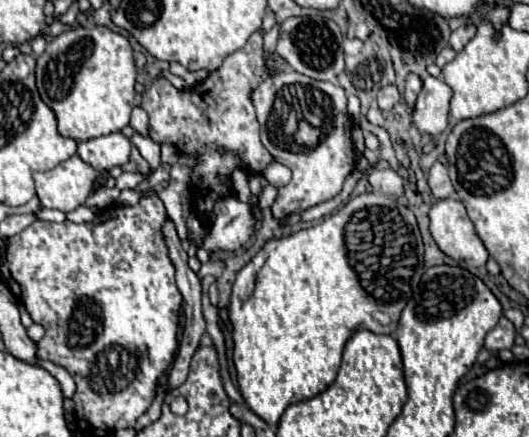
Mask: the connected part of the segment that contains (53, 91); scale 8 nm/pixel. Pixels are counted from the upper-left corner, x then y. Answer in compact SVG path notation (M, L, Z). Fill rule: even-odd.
M74 27L50 41L44 55L36 59L36 87L54 111L58 121L58 133L74 141L88 141L94 137L110 135L128 125L130 113L134 107L134 85L136 85L136 67L132 57L132 47L126 37L112 33L106 27Z

